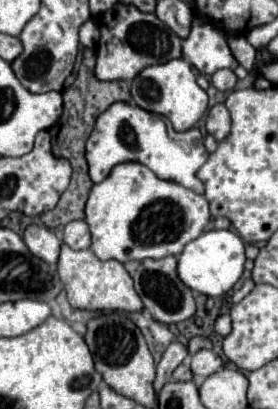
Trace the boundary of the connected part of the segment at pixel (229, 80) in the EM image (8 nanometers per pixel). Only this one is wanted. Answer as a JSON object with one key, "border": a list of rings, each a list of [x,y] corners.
{"border":[[[226,68],[226,70],[218,70],[218,72],[212,76],[212,84],[214,84],[218,90],[222,90],[222,92],[234,90],[236,82],[238,82],[236,74],[234,74],[232,70],[228,70],[228,68]]]}

